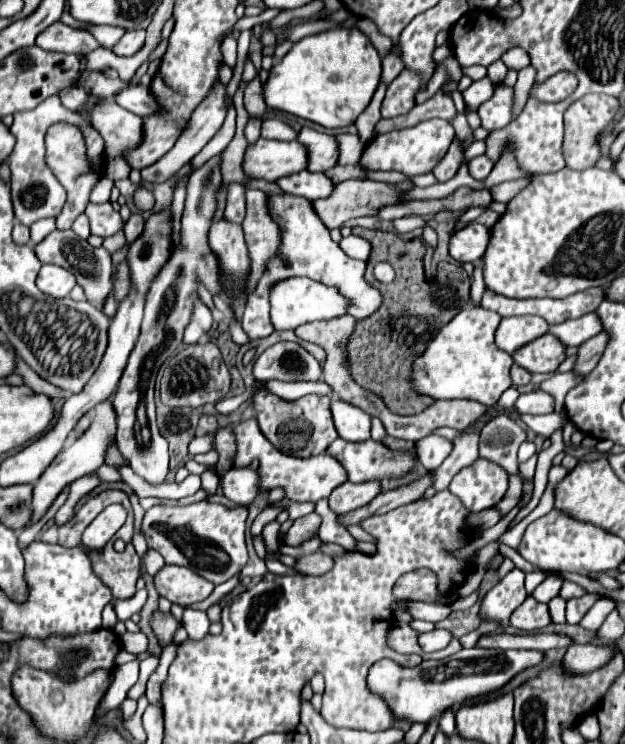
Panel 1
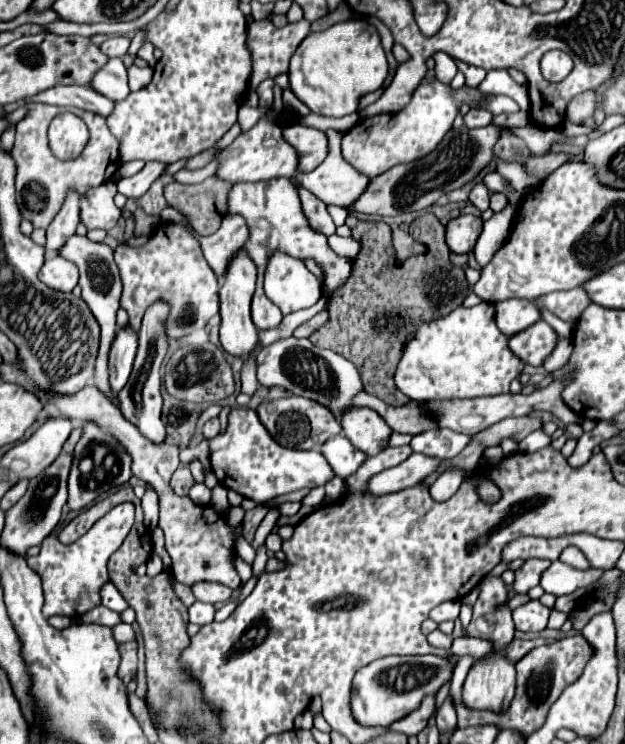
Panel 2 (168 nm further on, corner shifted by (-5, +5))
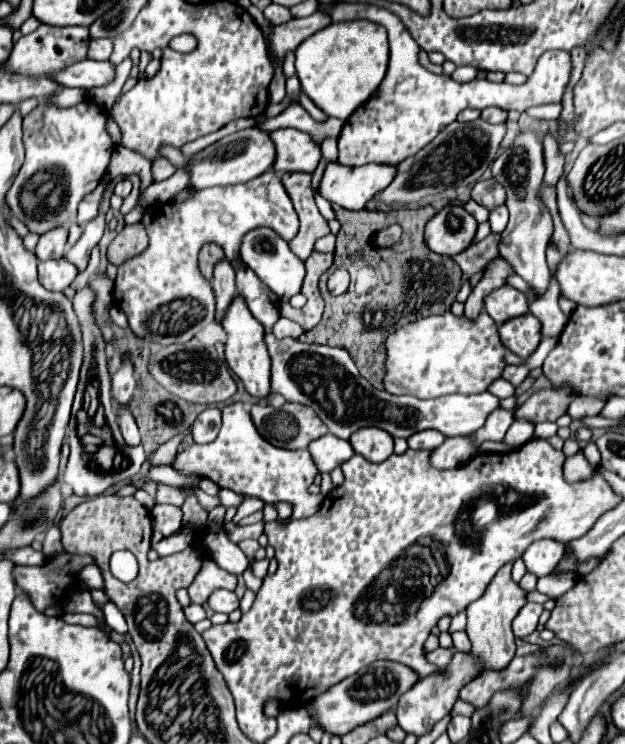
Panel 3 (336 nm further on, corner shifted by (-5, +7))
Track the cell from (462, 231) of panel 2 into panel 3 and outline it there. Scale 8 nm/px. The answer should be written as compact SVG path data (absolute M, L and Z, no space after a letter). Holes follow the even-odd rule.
M448 203L426 223L424 241L434 253L452 257L470 247L476 227L476 219L466 209Z

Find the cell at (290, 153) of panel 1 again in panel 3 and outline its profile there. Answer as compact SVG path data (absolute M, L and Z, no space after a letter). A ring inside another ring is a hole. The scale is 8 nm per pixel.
M254 125L250 129L226 135L220 141L212 143L210 147L188 157L184 169L188 171L190 185L194 189L206 189L206 187L216 187L216 185L246 183L246 181L258 177L260 173L272 169L272 161L274 161L272 139L268 133L264 133L260 127Z

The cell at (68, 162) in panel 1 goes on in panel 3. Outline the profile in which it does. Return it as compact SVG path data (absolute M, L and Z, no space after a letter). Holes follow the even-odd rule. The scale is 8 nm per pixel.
M66 227L52 229L52 231L44 233L44 235L40 235L38 245L36 245L36 249L34 249L36 257L38 257L40 261L46 261L46 259L60 259L62 253L64 253L66 239L68 239L68 229L66 229Z

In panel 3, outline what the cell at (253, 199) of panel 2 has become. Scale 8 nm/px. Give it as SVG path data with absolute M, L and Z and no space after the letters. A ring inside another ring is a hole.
M266 171L248 183L194 191L180 203L148 205L140 223L146 227L150 245L140 257L128 259L118 267L114 283L114 303L120 309L124 305L124 313L134 335L160 345L186 343L202 327L214 321L215 295L210 282L200 277L198 271L198 255L206 243L216 243L224 249L226 259L236 271L238 293L244 297L250 313L266 329L272 329L272 325L280 319L280 299L270 289L262 289L262 281L256 273L252 273L252 269L244 267L238 257L240 237L244 237L248 229L264 225L276 229L276 233L280 233L286 241L296 237L300 225L298 215L274 171Z

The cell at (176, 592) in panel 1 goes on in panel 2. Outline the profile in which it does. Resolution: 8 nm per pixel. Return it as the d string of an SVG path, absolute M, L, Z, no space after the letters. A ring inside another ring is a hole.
M202 581L202 583L194 583L192 585L192 593L198 601L202 603L224 603L230 599L232 589L224 587L222 583L212 583L212 581Z

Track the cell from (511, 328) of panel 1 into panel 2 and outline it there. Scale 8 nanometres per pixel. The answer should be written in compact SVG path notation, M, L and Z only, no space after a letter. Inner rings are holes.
M526 299L500 301L494 307L496 307L496 325L506 337L516 335L542 319L540 309Z

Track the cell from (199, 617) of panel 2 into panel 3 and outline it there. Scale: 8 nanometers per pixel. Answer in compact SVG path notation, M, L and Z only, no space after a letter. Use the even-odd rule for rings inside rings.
M188 605L188 607L184 607L184 615L186 615L186 619L190 621L190 623L198 623L198 621L202 621L202 619L206 619L206 611L204 611L204 607L202 605Z

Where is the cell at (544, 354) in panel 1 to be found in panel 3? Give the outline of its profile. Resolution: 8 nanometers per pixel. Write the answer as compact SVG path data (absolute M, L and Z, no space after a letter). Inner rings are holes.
M524 313L502 323L498 327L498 335L506 349L526 359L540 343L540 321L532 313Z

